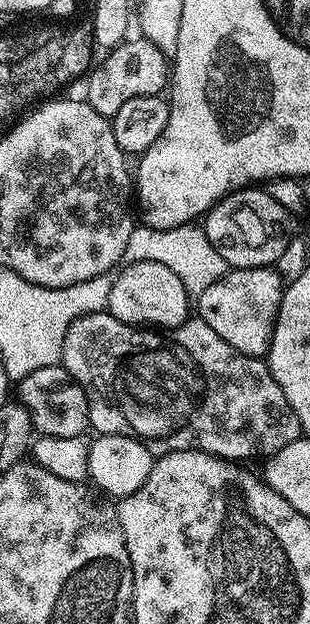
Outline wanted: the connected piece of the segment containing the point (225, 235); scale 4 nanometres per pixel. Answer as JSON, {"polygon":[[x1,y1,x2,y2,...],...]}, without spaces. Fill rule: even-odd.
{"polygon":[[244,188,226,194,202,219,203,231,209,236,213,248,227,261,228,267,248,270,254,266,274,267,292,240,293,216,270,192,263,188]]}

